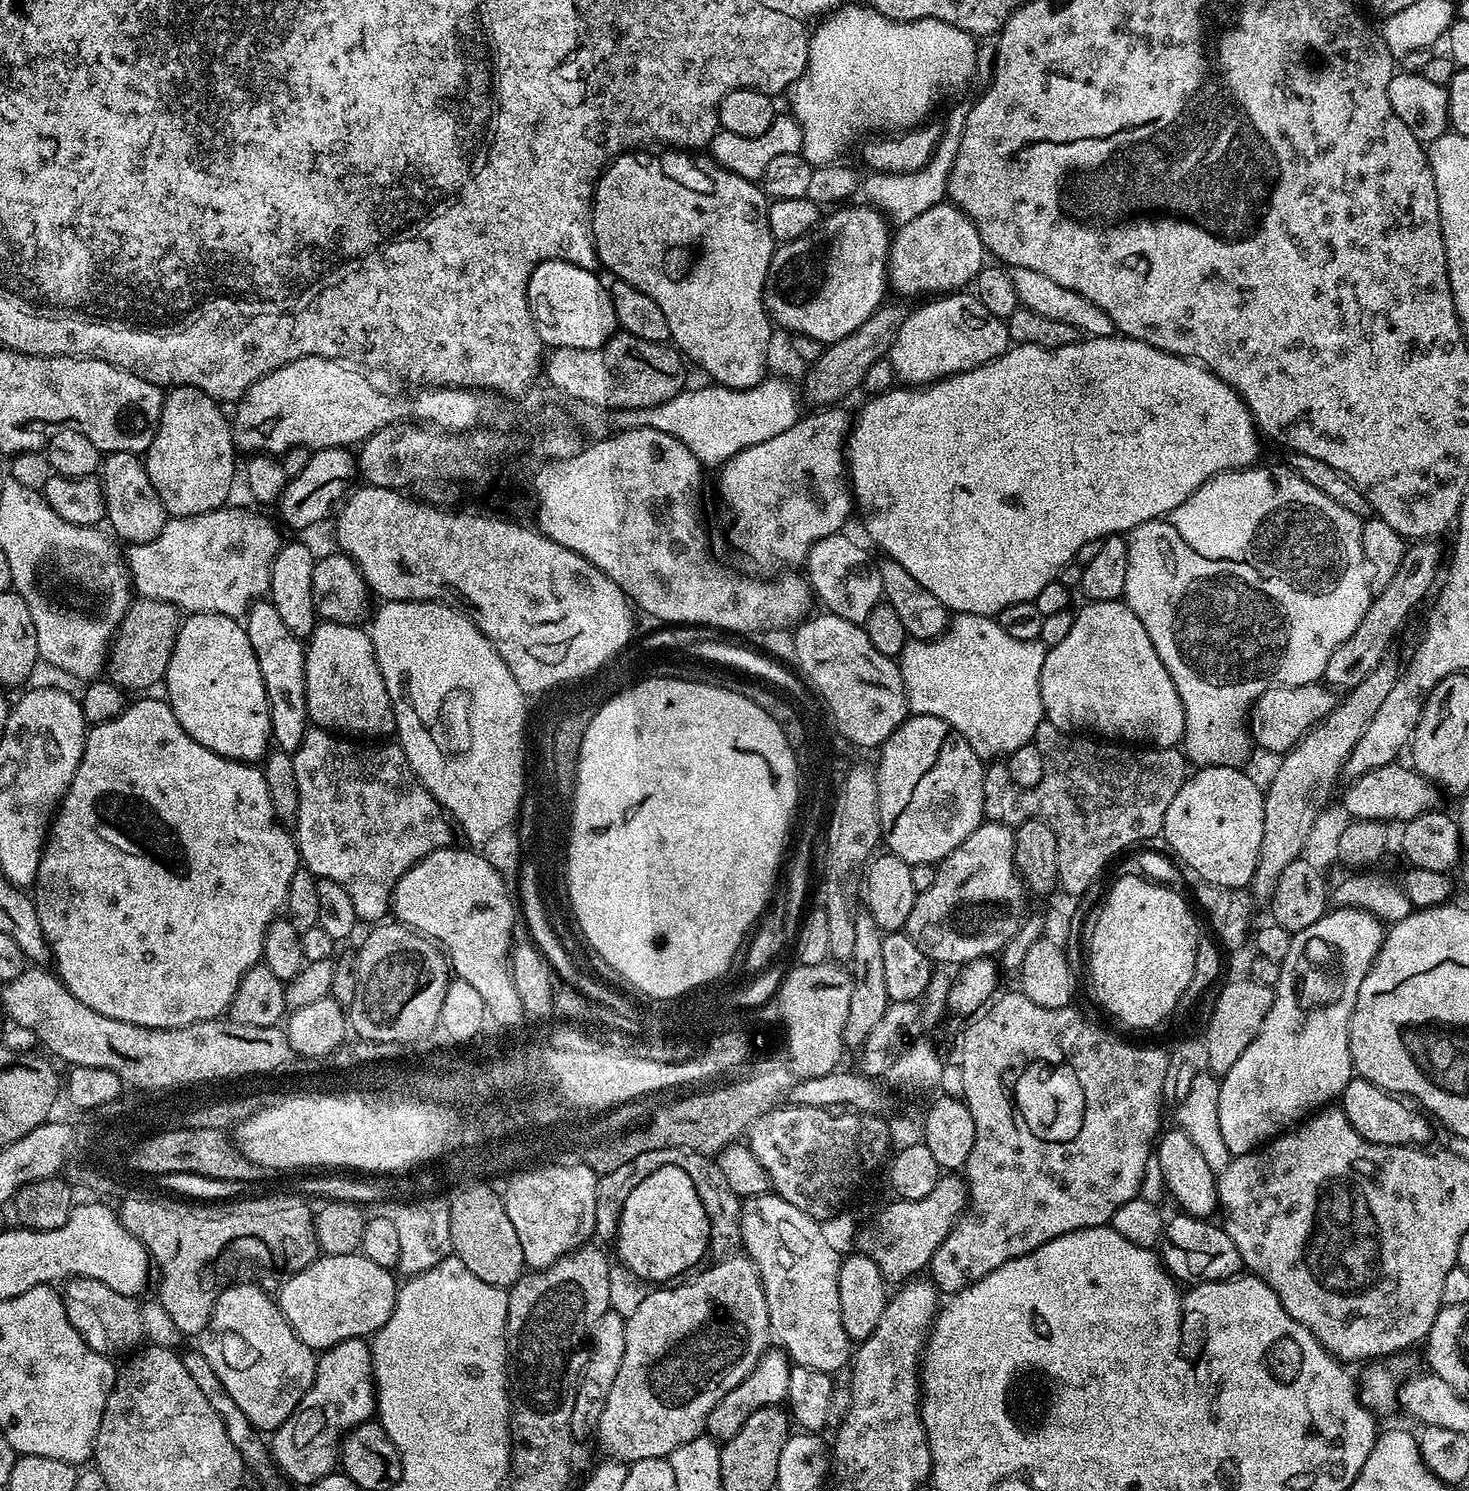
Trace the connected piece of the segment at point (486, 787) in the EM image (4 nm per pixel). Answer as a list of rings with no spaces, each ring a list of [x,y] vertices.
[[[390,600],[379,605],[381,608],[377,610],[376,617],[375,612],[371,617],[373,628],[370,628],[371,635],[374,637],[374,654],[377,658],[378,668],[381,671],[382,678],[386,679],[388,676],[392,676],[392,688],[389,691],[390,702],[394,703],[396,700],[400,700],[400,712],[396,715],[396,729],[395,739],[402,745],[404,753],[406,754],[406,762],[410,762],[410,766],[414,770],[414,774],[420,780],[421,786],[429,792],[432,797],[439,802],[441,808],[444,809],[448,804],[521,804],[526,797],[526,791],[524,791],[524,778],[526,778],[526,768],[518,768],[518,766],[512,766],[512,764],[526,764],[526,746],[525,746],[525,731],[520,725],[521,706],[519,705],[520,700],[514,694],[512,689],[511,679],[508,676],[508,672],[504,671],[504,665],[501,664],[498,657],[498,650],[494,650],[494,646],[484,635],[478,630],[478,626],[469,617],[462,614],[461,609],[453,607],[450,604],[443,604],[438,606],[437,601],[434,600]]]

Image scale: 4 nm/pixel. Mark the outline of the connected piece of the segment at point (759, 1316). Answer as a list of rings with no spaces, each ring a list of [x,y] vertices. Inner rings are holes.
[[[733,1254],[724,1260],[717,1260],[712,1264],[713,1268],[708,1268],[697,1280],[692,1280],[689,1284],[677,1283],[675,1286],[660,1286],[657,1292],[649,1291],[643,1301],[637,1303],[632,1309],[632,1313],[627,1313],[624,1333],[626,1334],[626,1354],[622,1354],[622,1366],[618,1366],[618,1378],[614,1378],[614,1386],[610,1386],[610,1398],[606,1398],[606,1410],[602,1410],[598,1437],[600,1444],[604,1447],[603,1455],[613,1460],[621,1462],[631,1462],[642,1458],[665,1458],[671,1457],[672,1451],[683,1449],[686,1442],[705,1435],[707,1426],[707,1416],[714,1406],[726,1398],[726,1394],[735,1390],[743,1380],[754,1371],[760,1357],[770,1348],[770,1318],[766,1310],[766,1294],[760,1281],[758,1270],[754,1262],[744,1254]]]

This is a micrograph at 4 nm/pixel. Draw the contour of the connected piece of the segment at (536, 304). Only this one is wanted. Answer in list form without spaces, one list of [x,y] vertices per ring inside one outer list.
[[[547,260],[539,264],[530,274],[528,283],[528,309],[532,311],[532,321],[540,339],[552,348],[581,348],[590,350],[602,346],[617,331],[616,315],[609,289],[604,288],[597,273],[591,268],[574,266],[565,260]]]

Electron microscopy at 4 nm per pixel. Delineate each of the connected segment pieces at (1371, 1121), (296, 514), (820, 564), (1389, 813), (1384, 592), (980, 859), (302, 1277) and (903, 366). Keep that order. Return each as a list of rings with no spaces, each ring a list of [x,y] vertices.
[[[1353,1078],[1340,1093],[1338,1104],[1343,1108],[1352,1129],[1375,1144],[1424,1146],[1432,1136],[1433,1125],[1423,1111],[1415,1107],[1407,1108],[1403,1099],[1397,1098],[1391,1092],[1382,1091],[1377,1084],[1371,1084],[1369,1080]]]
[[[347,447],[321,448],[313,451],[310,462],[302,469],[302,474],[291,477],[284,493],[279,498],[280,516],[292,528],[308,528],[319,520],[333,515],[338,502],[343,501],[350,491],[352,479],[358,476],[358,460]]]
[[[844,535],[827,536],[810,546],[806,579],[815,599],[819,603],[821,600],[831,615],[862,626],[870,617],[870,612],[882,601],[882,578],[877,561],[868,557],[862,545],[855,544],[850,537]]]
[[[1400,762],[1387,764],[1378,770],[1370,770],[1366,774],[1355,777],[1349,784],[1352,785],[1344,792],[1344,808],[1349,812],[1347,815],[1354,820],[1407,822],[1437,807],[1436,785],[1411,767],[1403,768]]]
[[[1435,539],[1418,540],[1409,543],[1404,550],[1402,566],[1398,566],[1398,574],[1384,588],[1375,593],[1370,607],[1358,624],[1358,630],[1346,642],[1339,644],[1330,654],[1330,662],[1326,662],[1323,683],[1333,690],[1351,690],[1357,688],[1370,670],[1385,661],[1384,654],[1392,639],[1404,624],[1404,619],[1412,612],[1412,607],[1427,594],[1437,583],[1436,571],[1440,568],[1440,548]]]
[[[980,824],[966,842],[962,842],[948,857],[940,861],[934,886],[922,890],[914,902],[912,918],[906,925],[906,935],[926,954],[929,960],[940,964],[968,965],[972,960],[995,957],[1016,936],[1026,919],[1024,896],[1026,889],[1014,862],[1013,829],[1006,824]]]
[[[356,1252],[337,1256],[321,1255],[302,1271],[291,1273],[287,1277],[288,1281],[280,1288],[278,1303],[286,1322],[292,1327],[294,1334],[298,1334],[302,1342],[306,1342],[306,1346],[314,1350],[332,1348],[343,1340],[371,1337],[388,1321],[396,1305],[398,1291],[397,1277],[392,1275],[389,1269],[370,1262],[370,1258]]]
[[[944,294],[921,304],[924,304],[921,308],[913,307],[909,311],[906,322],[902,322],[902,330],[898,330],[898,338],[894,338],[892,349],[888,351],[887,359],[891,360],[894,366],[897,381],[908,386],[933,384],[947,376],[974,370],[1008,351],[1010,341],[1007,323],[990,314],[990,310],[982,306],[975,294]]]

